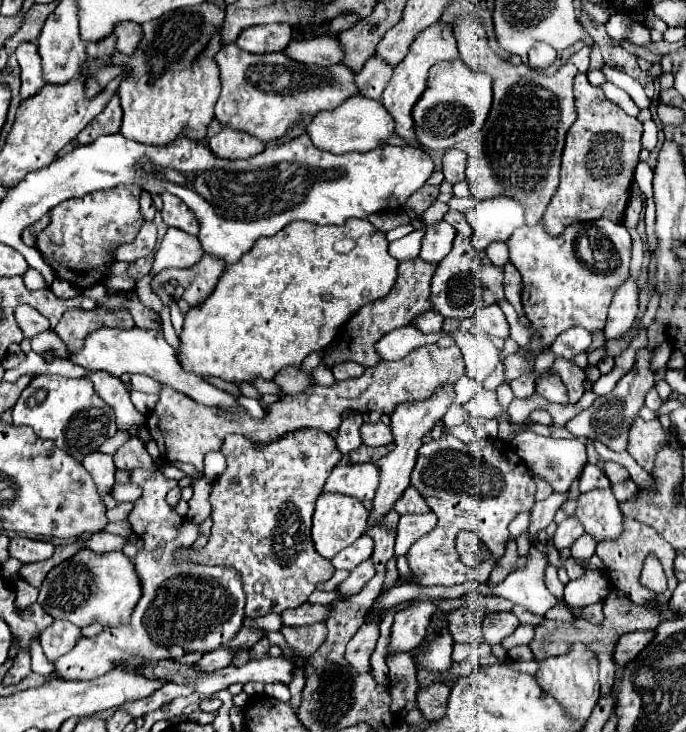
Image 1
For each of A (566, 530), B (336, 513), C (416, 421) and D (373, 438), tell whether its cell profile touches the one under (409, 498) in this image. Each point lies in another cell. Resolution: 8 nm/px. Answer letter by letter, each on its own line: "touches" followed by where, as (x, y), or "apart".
A: apart
B: apart
C: touches (400, 497)
D: apart

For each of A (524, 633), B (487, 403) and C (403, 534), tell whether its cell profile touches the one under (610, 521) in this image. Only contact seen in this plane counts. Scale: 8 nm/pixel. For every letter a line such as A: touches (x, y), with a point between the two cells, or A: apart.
A: apart
B: apart
C: apart

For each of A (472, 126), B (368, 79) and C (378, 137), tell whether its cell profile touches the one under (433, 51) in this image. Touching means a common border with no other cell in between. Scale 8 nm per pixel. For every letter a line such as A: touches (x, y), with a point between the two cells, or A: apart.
A: touches (414, 104)
B: touches (387, 83)
C: touches (390, 115)

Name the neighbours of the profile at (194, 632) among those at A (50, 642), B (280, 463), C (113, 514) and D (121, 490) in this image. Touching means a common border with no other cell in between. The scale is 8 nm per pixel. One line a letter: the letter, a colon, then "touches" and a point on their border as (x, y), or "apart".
A: touches (68, 650)
B: touches (215, 565)
C: touches (129, 511)
D: touches (139, 486)

